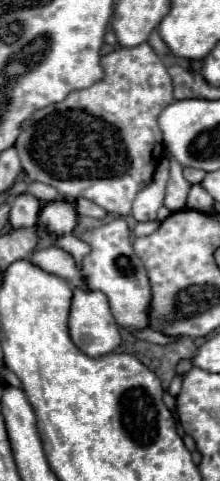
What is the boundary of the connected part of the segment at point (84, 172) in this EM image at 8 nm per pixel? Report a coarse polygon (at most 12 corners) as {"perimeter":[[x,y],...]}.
{"perimeter":[[149,43],[35,111],[31,181],[129,215],[175,101]]}

